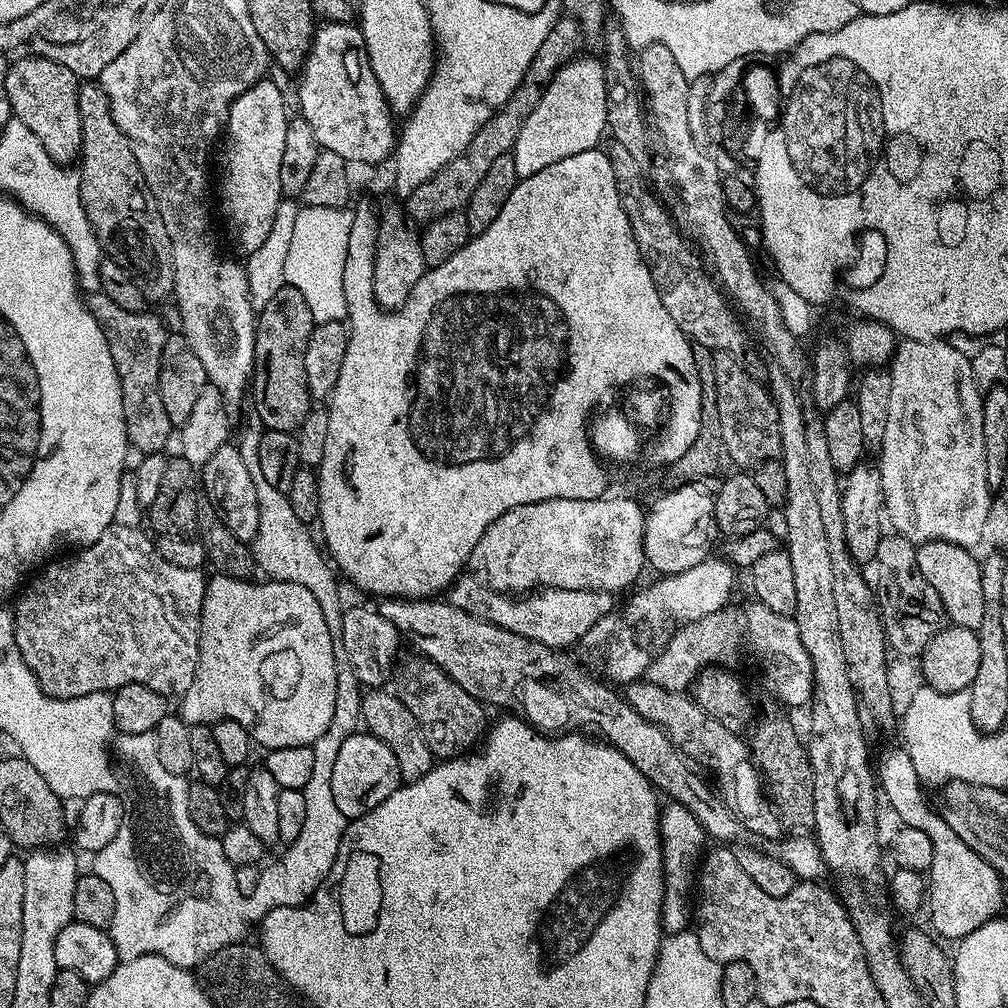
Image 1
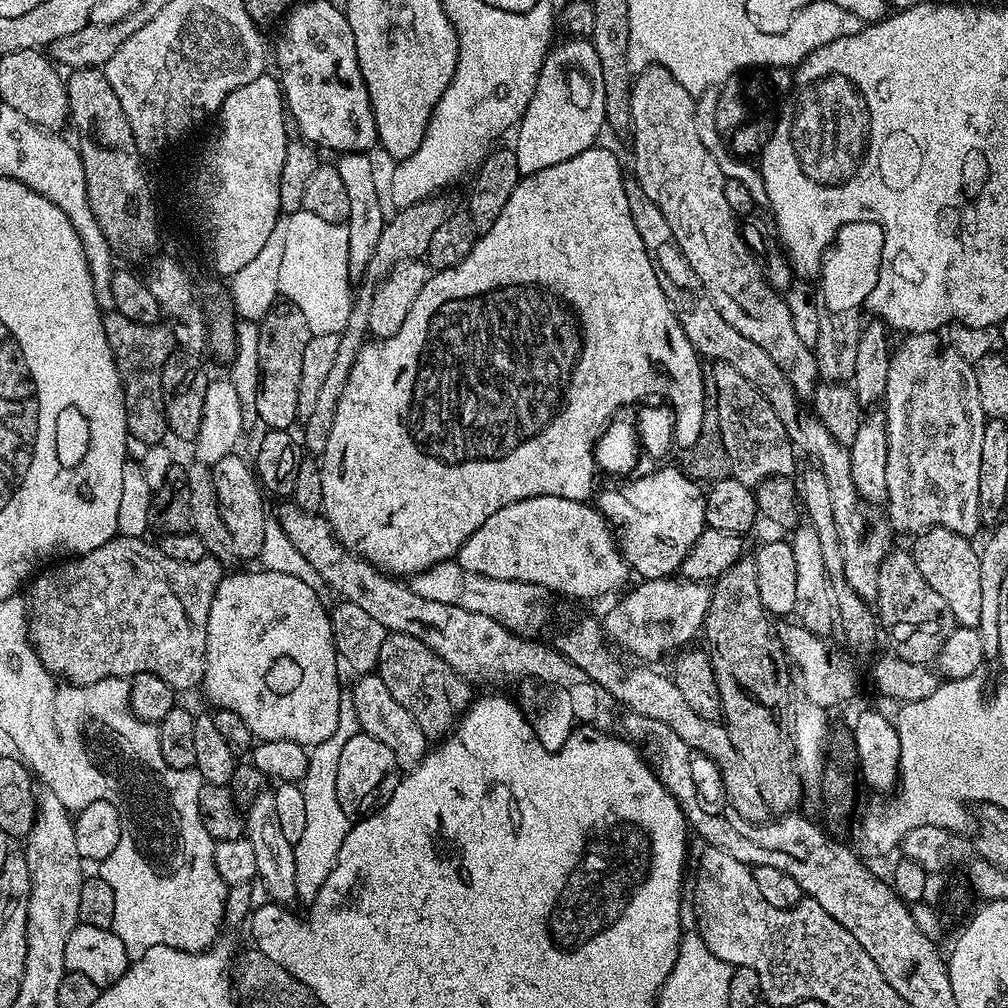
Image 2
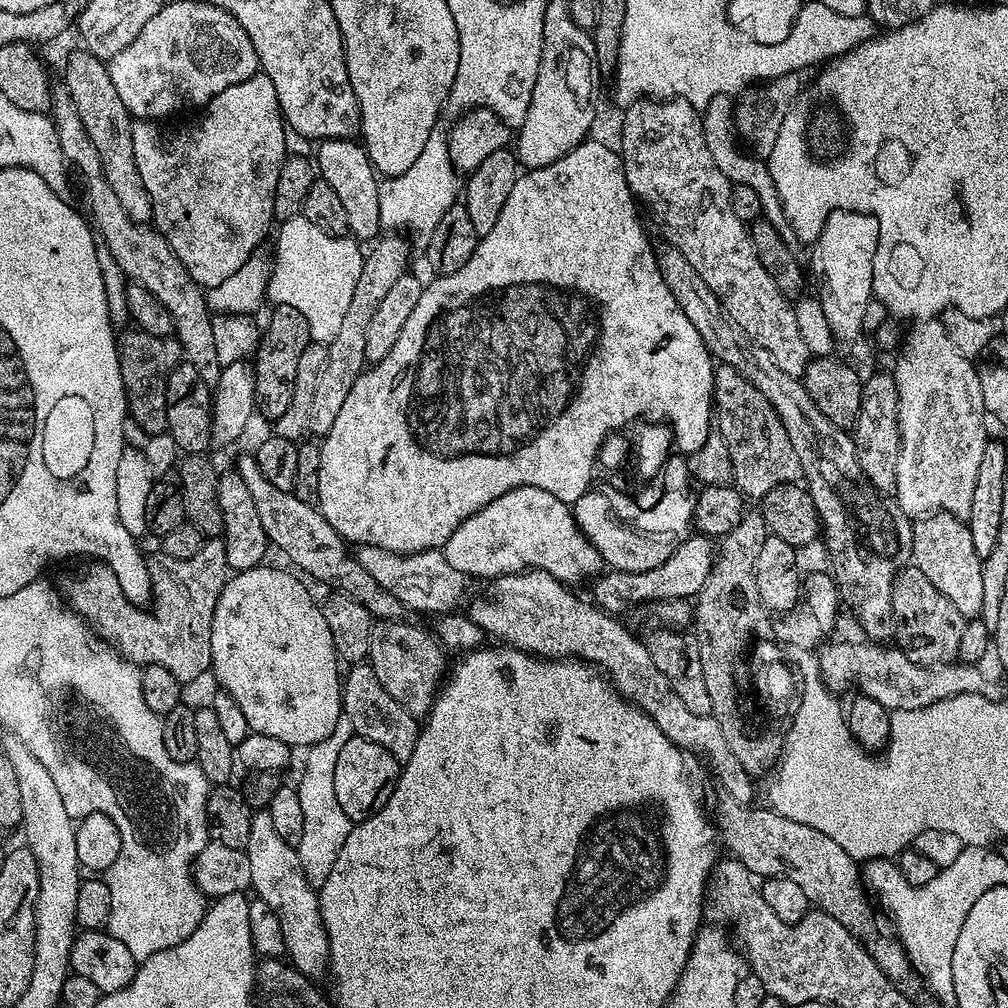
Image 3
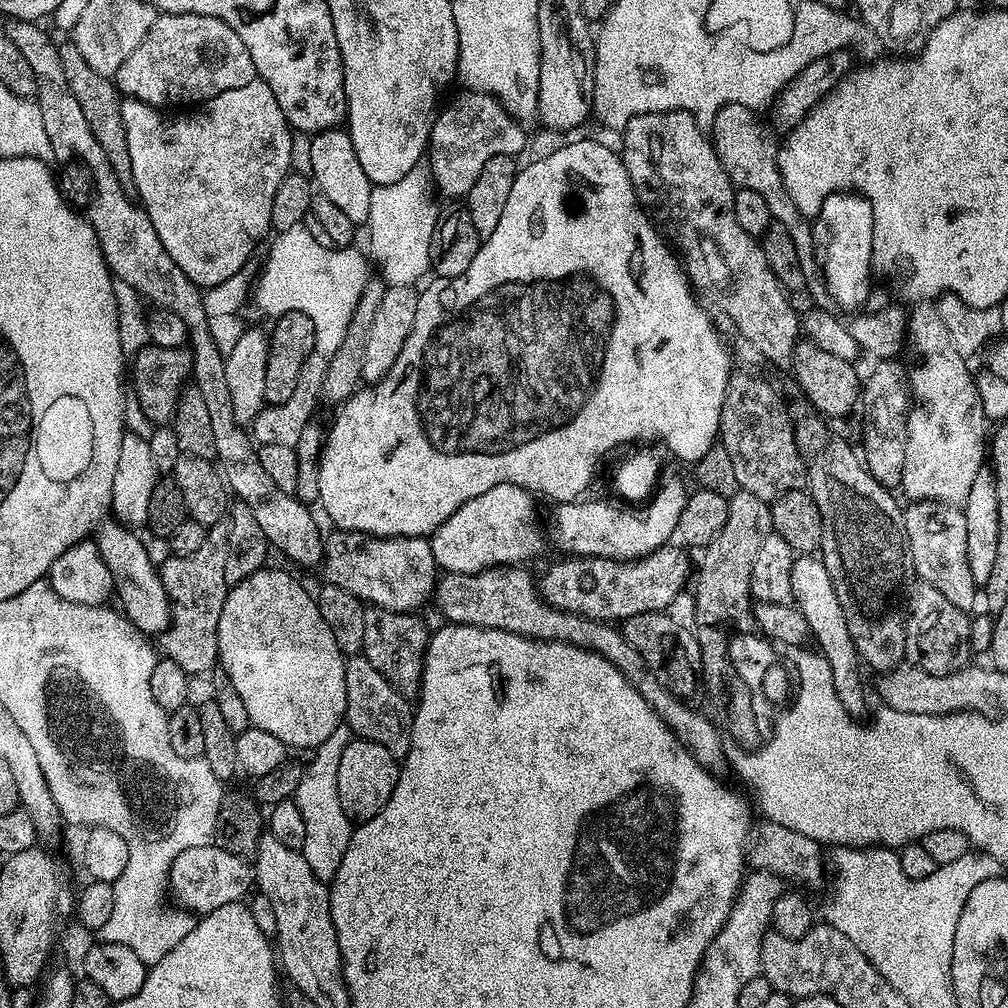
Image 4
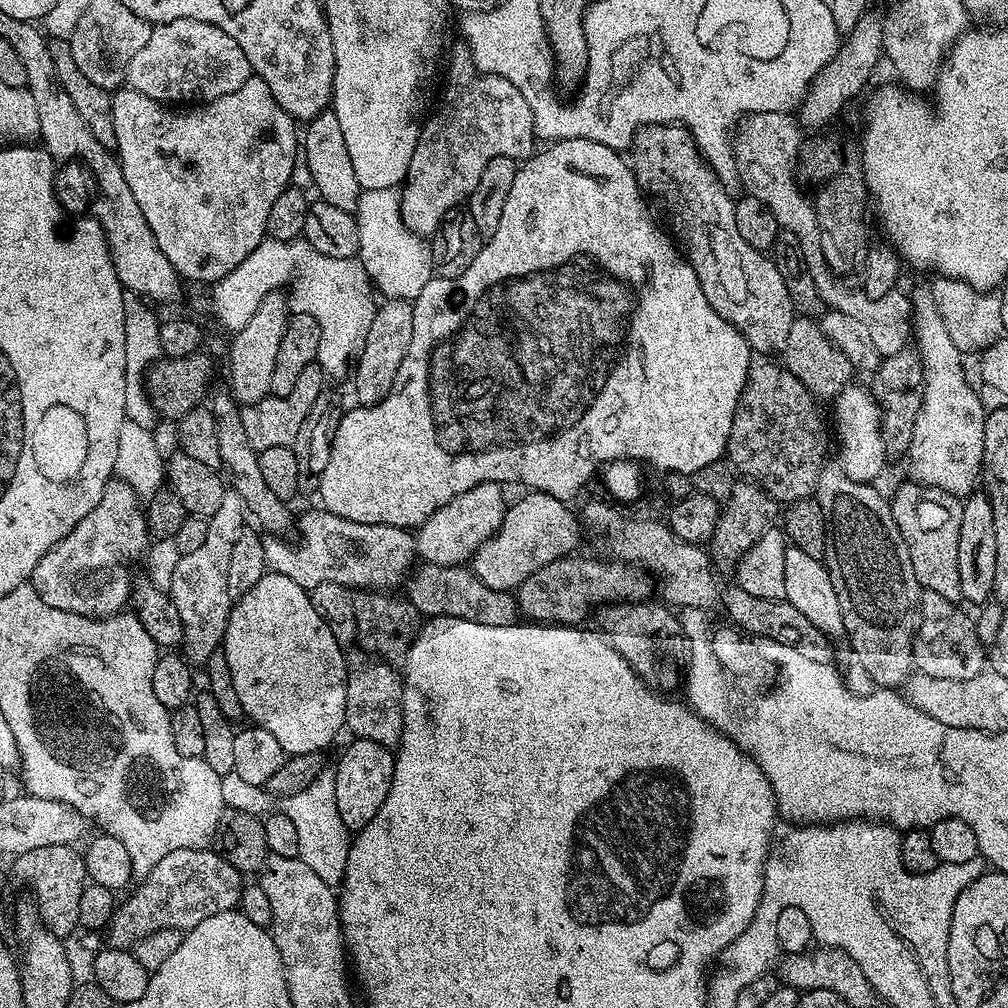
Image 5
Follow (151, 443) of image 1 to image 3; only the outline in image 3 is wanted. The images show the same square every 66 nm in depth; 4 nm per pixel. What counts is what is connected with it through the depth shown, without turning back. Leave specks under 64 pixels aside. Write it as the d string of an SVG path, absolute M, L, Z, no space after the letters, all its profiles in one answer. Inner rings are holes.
M124 330L119 333L120 369L124 393L128 399L128 414L148 436L157 436L168 431L166 422L166 382L170 370L181 363L180 344L174 338L146 334L139 330Z

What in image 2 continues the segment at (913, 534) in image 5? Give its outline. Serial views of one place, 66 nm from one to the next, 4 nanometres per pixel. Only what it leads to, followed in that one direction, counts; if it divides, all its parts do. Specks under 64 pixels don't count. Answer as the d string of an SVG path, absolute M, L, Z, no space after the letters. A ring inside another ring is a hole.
M928 528L919 533L910 545L918 570L934 591L950 606L957 625L961 628L979 629L982 618L982 590L978 587L978 566L980 553L969 537L945 528Z

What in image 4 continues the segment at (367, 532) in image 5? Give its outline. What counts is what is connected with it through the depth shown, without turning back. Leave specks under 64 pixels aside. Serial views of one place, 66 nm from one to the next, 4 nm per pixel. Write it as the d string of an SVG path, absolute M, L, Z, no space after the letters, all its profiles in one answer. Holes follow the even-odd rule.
M332 530L324 542L323 568L327 583L345 588L369 605L395 612L420 610L433 599L438 579L431 543L423 536L371 536Z

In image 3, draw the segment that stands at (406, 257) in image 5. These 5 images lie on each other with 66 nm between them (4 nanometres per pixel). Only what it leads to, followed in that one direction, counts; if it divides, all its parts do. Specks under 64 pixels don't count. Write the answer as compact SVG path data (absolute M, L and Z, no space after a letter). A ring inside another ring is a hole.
M437 126L426 138L426 147L422 149L422 154L414 161L414 166L397 176L389 176L381 183L380 197L378 198L378 214L380 215L381 229L391 230L396 234L409 234L413 232L416 236L427 238L432 235L434 226L442 222L442 214L450 210L450 206L457 203L462 196L462 176L454 167L451 154L448 152L449 133L443 127Z

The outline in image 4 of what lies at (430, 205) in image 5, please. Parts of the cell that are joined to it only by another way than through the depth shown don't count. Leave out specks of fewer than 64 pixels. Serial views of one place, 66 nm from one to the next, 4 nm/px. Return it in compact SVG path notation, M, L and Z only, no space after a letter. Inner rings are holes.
M462 93L448 109L441 109L432 124L428 162L435 187L448 196L467 195L482 168L496 156L518 156L525 144L525 129L491 93Z

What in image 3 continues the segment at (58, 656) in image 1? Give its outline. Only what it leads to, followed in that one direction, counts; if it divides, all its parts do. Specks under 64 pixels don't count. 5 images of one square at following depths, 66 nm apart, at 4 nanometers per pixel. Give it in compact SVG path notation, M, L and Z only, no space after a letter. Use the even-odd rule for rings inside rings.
M220 538L205 539L202 550L198 550L198 554L194 554L194 558L179 560L178 558L170 558L163 554L157 555L157 557L157 560L154 560L154 558L148 560L148 573L152 579L152 598L150 601L150 609L152 608L152 612L144 612L148 610L129 602L126 598L126 594L122 592L122 586L118 584L118 578L114 574L114 570L103 562L89 563L92 565L90 565L81 576L76 576L73 580L66 581L64 588L62 587L62 596L68 607L71 608L77 616L81 616L85 622L91 625L91 627L98 633L100 639L103 640L104 643L112 645L112 647L120 653L123 659L126 659L137 666L143 666L145 664L149 664L150 666L163 666L165 670L170 670L170 674L174 674L174 678L180 680L181 685L188 686L188 683L190 683L191 680L198 679L203 672L207 673L212 667L212 655L210 654L210 626L214 622L214 606L218 606L218 598L224 589L224 582L229 579L230 576L230 569L226 562L224 541Z

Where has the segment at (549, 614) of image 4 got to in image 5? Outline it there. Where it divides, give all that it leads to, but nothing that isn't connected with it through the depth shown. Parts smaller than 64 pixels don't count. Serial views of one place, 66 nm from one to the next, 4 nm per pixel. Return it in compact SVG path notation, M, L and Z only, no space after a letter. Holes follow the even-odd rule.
M421 563L407 577L407 588L406 599L424 618L434 616L466 618L466 622L478 622L482 626L510 626L517 623L518 620L515 595L511 591L490 590L490 586L486 586L486 582L479 580L472 571L464 566Z

